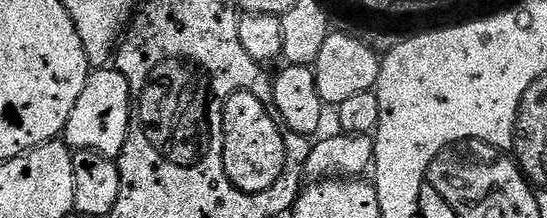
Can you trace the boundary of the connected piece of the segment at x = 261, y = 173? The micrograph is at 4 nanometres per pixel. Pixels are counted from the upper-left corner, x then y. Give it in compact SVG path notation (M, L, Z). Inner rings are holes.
M253 89L234 91L223 104L223 169L236 189L244 193L268 190L285 169L284 132Z

